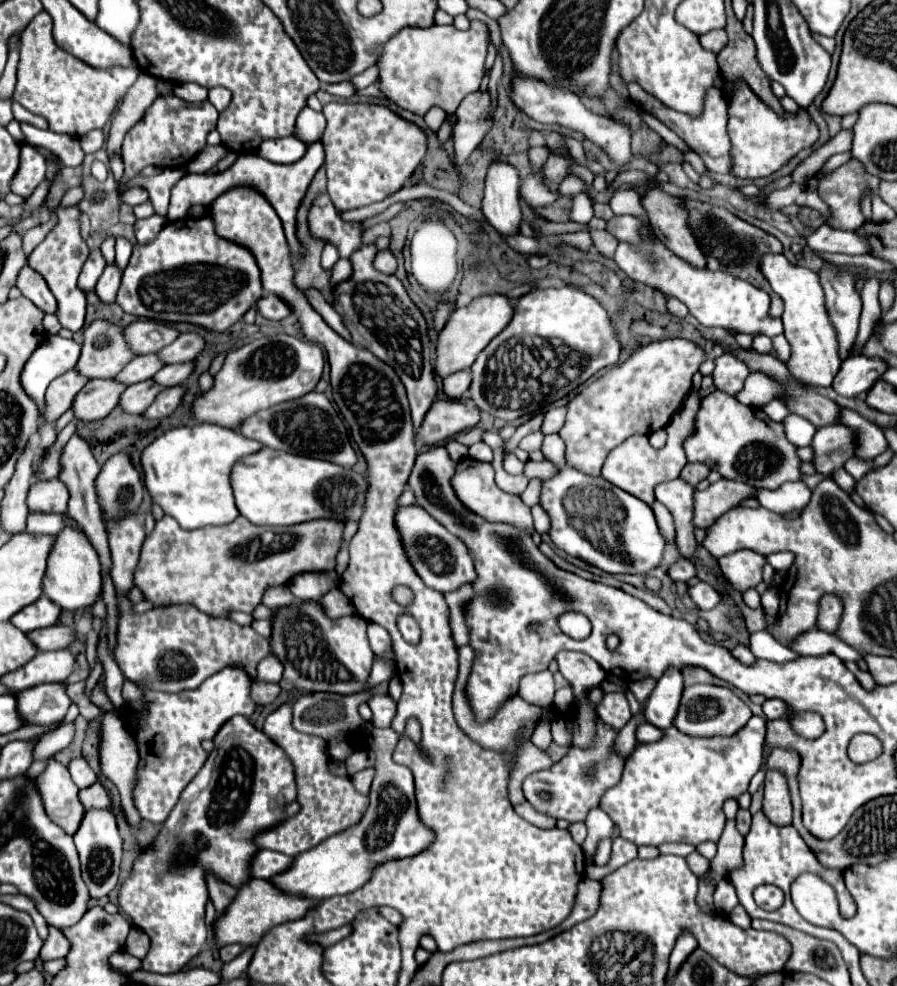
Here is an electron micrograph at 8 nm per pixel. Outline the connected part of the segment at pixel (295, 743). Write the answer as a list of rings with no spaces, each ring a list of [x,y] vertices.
[[[280,706],[274,710],[266,722],[262,731],[270,740],[280,746],[286,756],[290,758],[294,770],[296,770],[296,790],[298,790],[298,804],[300,810],[292,818],[286,818],[282,824],[276,824],[268,830],[262,830],[256,838],[254,844],[259,849],[278,850],[286,856],[296,856],[308,846],[316,846],[328,836],[334,836],[338,832],[344,832],[352,826],[356,826],[365,813],[369,798],[366,795],[358,794],[352,786],[350,778],[336,778],[328,772],[328,752],[326,752],[326,742],[322,742],[318,736],[308,736],[300,734],[292,728],[292,710],[290,706]]]

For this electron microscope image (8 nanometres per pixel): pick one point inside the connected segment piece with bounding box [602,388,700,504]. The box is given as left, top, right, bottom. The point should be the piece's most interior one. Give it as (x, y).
(636, 466)

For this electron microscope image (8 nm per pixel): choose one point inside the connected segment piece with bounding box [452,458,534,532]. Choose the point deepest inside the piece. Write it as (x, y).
(474, 481)

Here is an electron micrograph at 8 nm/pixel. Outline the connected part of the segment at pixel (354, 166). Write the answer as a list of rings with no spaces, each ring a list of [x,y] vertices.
[[[330,102],[324,106],[328,126],[322,136],[326,150],[328,194],[336,210],[346,212],[384,200],[400,190],[428,150],[426,132],[382,104]]]

